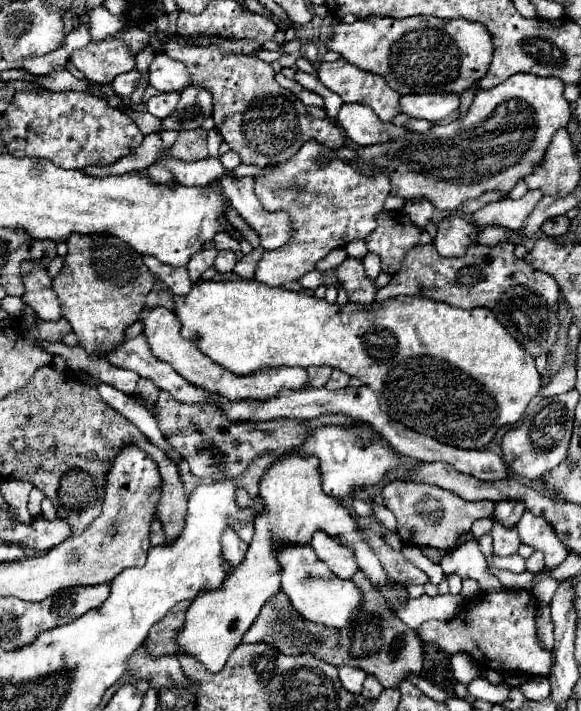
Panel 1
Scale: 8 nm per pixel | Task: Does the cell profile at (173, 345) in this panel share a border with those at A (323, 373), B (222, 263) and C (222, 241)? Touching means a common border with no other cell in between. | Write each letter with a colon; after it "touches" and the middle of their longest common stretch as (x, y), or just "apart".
A: touches (307, 378)
B: apart
C: apart

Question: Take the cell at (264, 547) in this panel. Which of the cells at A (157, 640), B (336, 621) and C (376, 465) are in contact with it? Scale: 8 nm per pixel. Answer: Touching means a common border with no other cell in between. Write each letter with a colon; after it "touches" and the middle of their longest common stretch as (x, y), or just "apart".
A: touches (181, 628)
B: touches (278, 561)
C: touches (320, 476)

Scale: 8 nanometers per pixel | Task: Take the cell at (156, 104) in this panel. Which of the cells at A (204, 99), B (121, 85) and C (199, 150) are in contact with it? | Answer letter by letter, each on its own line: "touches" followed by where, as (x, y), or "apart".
A: touches (175, 108)
B: apart
C: apart

